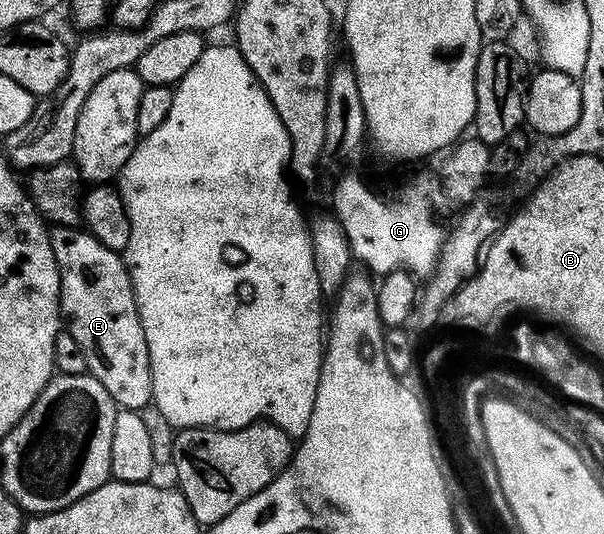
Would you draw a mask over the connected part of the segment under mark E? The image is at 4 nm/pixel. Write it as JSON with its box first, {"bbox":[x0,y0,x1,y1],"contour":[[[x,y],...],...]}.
{"bbox":[50,225,154,411],"contour":[[[55,225],[50,232],[52,240],[52,248],[56,256],[56,264],[60,272],[60,300],[62,301],[62,312],[65,321],[68,323],[68,329],[84,350],[87,356],[87,371],[96,380],[100,380],[100,384],[104,384],[104,388],[108,388],[108,396],[112,396],[114,405],[123,410],[145,411],[145,406],[151,405],[154,393],[152,392],[152,380],[150,379],[150,357],[148,356],[148,340],[144,336],[144,324],[140,320],[140,312],[136,304],[136,296],[134,295],[134,285],[130,279],[130,268],[127,259],[121,253],[104,245],[99,238],[91,233],[89,229],[79,228],[78,226],[60,226]]]}

